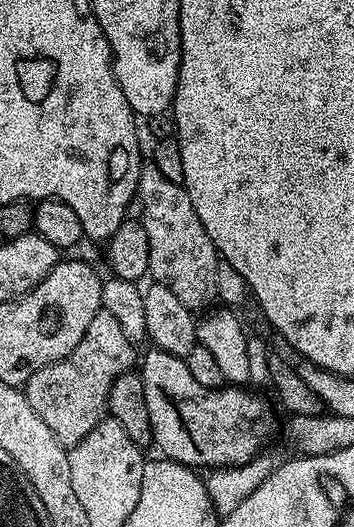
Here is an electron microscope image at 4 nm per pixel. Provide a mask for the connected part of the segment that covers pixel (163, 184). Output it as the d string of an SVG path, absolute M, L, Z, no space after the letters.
M146 165L140 171L137 200L143 206L140 222L149 240L151 278L173 291L187 309L209 308L218 298L220 256L188 193L183 186L170 183L155 166Z

